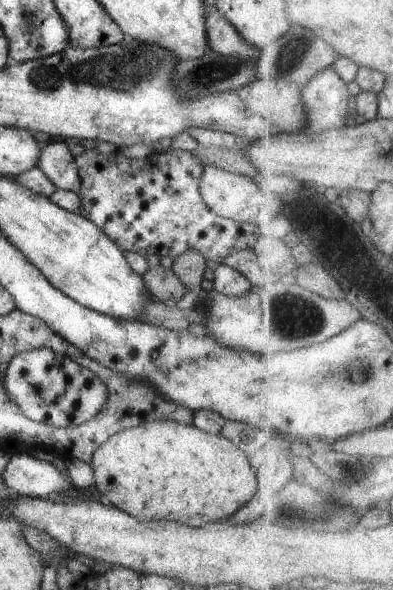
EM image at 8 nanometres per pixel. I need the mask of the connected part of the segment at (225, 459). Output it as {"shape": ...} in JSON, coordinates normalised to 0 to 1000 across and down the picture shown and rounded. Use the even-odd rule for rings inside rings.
{"shape":[[[374,714],[356,719],[351,724],[318,727],[316,731],[290,736],[282,742],[275,742],[260,756],[254,756],[234,773],[232,788],[237,798],[237,822],[280,847],[285,858],[333,871],[341,878],[359,883],[384,881],[420,881],[443,883],[461,890],[481,893],[511,893],[534,883],[570,883],[585,881],[593,871],[613,859],[621,858],[654,834],[654,797],[641,788],[644,769],[616,769],[585,746],[565,742],[565,739],[534,739],[514,729],[496,725],[491,720],[473,720],[445,714]]]}

